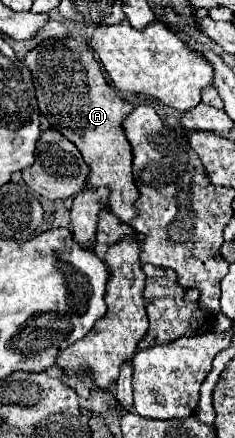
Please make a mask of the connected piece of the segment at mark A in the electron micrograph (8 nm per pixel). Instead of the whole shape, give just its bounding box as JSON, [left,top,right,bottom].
[25,36,137,222]

